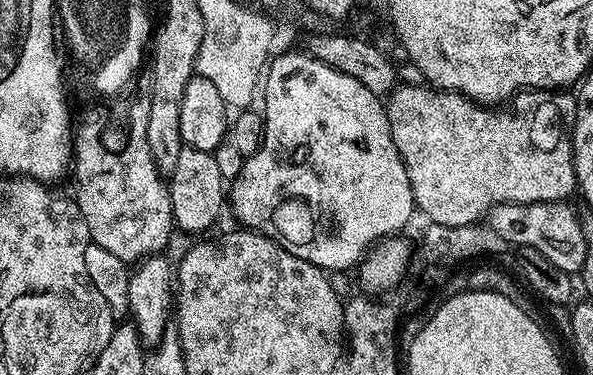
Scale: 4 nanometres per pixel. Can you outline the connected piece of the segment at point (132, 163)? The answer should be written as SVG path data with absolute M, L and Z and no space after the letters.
M147 99L132 103L127 119L125 115L127 130L120 135L116 149L110 149L102 136L91 135L84 140L83 149L76 148L73 153L73 199L79 204L92 242L128 263L162 254L173 230L171 191L147 142L150 106Z

